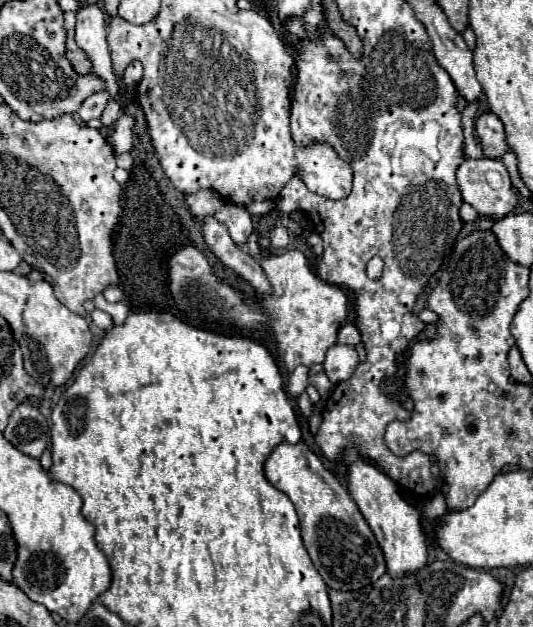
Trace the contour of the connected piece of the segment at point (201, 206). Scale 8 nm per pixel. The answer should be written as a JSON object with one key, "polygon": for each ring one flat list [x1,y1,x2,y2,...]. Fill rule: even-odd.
{"polygon":[[200,190,194,194,186,194,184,200,196,216,208,216,224,204,224,200,214,190]]}

